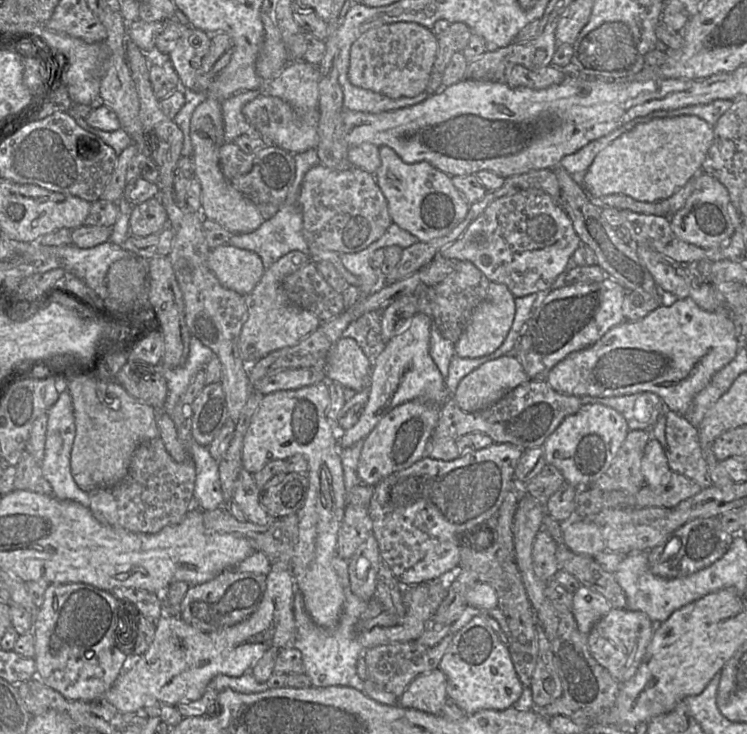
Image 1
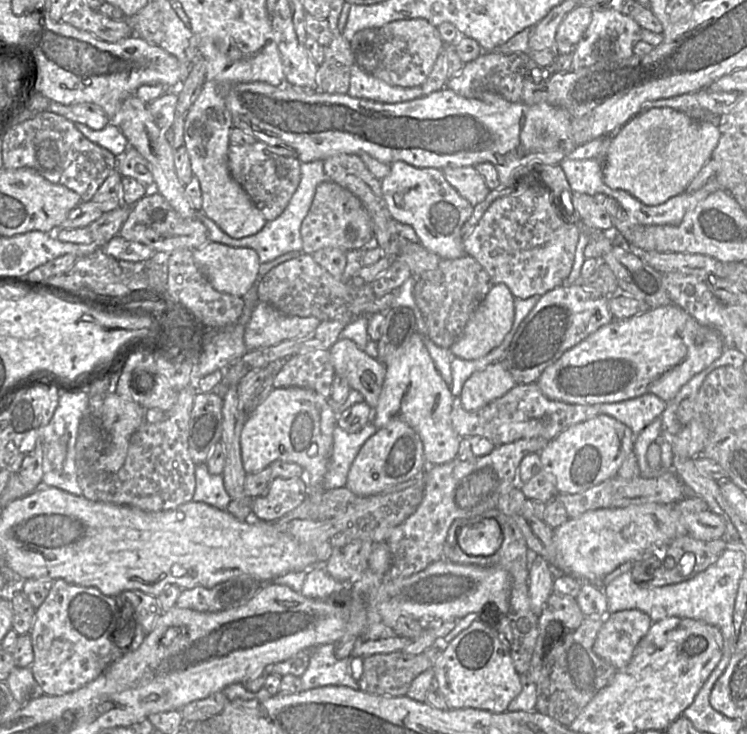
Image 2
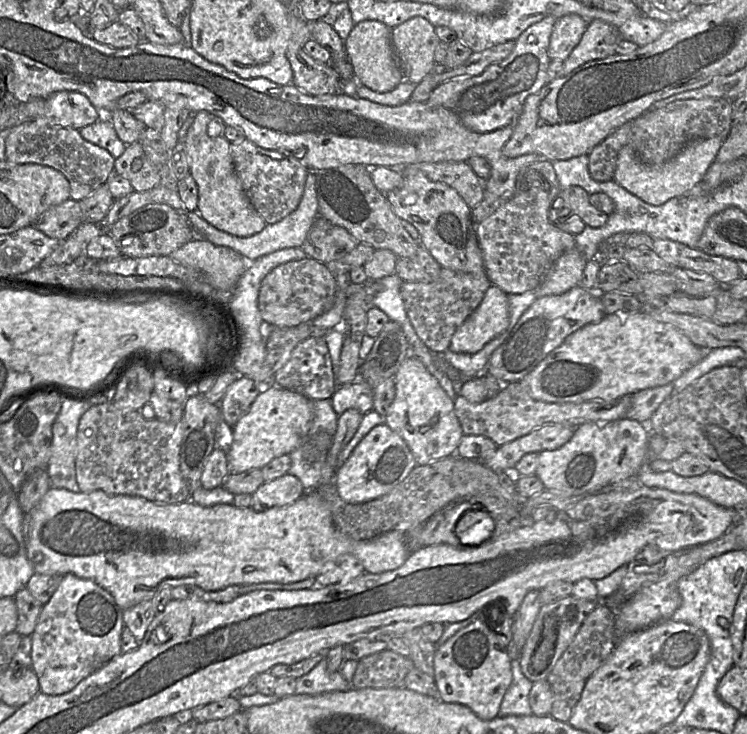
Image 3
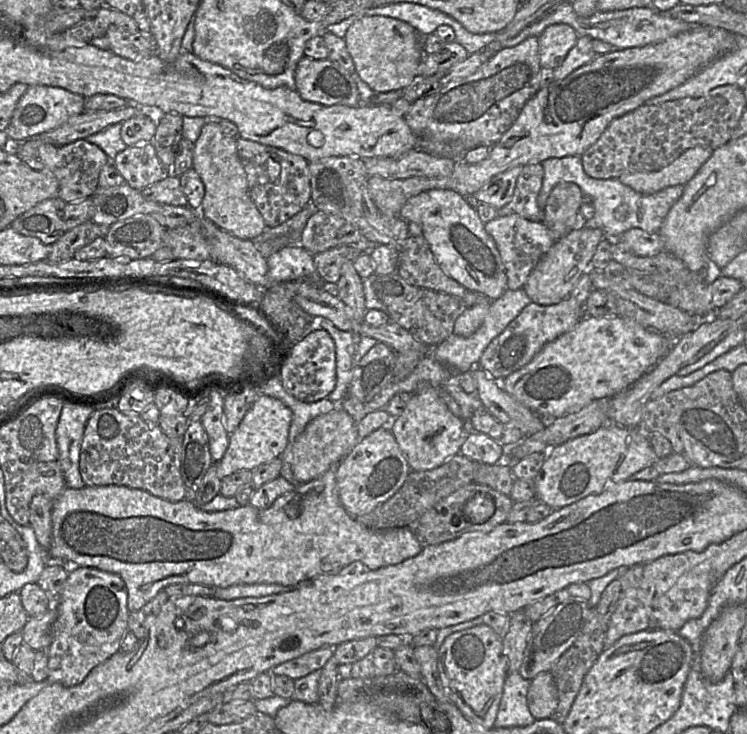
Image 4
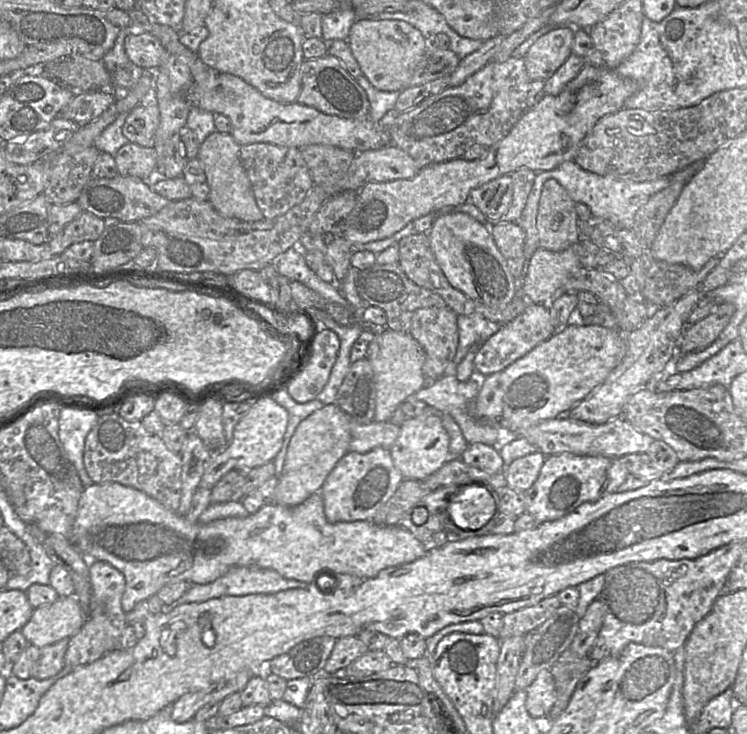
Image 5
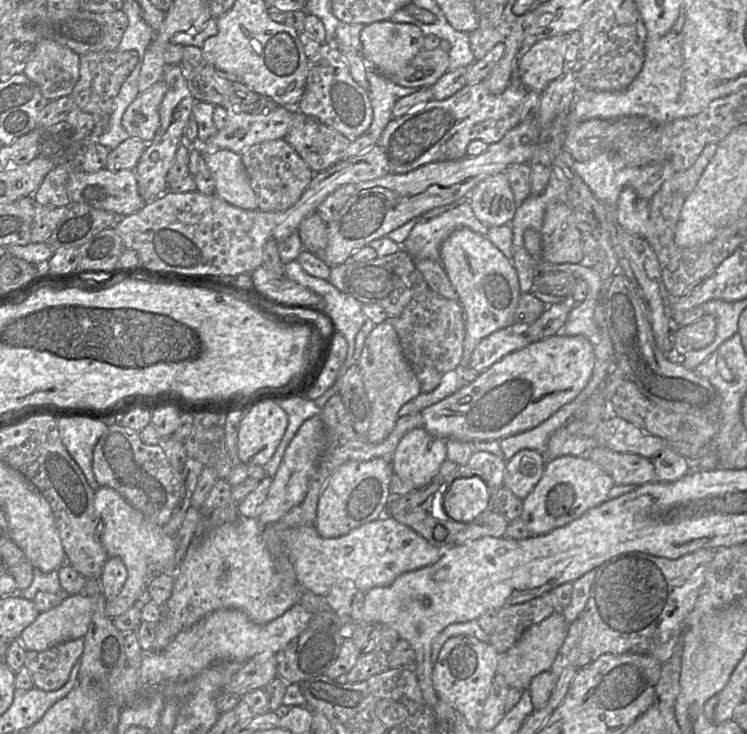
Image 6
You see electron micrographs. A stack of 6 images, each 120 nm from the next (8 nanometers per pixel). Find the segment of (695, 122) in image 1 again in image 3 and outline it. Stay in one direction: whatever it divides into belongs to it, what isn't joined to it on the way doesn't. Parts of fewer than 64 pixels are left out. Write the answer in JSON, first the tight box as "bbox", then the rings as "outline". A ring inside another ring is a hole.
{"bbox":[613,137,724,206],"outline":[[[719,137],[691,141],[673,159],[662,165],[643,163],[633,148],[626,145],[618,153],[613,180],[644,202],[655,206],[661,205],[701,183],[723,141],[724,139]]]}

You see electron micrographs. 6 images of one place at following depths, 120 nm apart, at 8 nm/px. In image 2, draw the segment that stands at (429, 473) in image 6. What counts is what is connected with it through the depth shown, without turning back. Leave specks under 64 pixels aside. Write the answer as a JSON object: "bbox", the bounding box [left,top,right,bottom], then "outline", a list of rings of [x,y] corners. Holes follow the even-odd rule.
{"bbox":[371,332,461,466],"outline":[[[414,332],[406,344],[385,359],[384,365],[385,379],[371,423],[377,429],[393,419],[408,424],[422,441],[426,466],[458,457],[461,437],[454,431],[450,418],[454,396],[435,368],[421,335]]]}

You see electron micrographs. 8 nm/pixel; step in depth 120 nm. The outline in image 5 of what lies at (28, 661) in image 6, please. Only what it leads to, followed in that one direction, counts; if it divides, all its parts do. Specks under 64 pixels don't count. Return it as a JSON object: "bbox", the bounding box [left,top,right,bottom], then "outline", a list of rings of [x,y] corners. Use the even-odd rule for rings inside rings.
{"bbox":[25,638,69,680],"outline":[[[69,638],[38,648],[28,645],[25,652],[32,661],[31,678],[43,680],[56,675],[64,667]]]}

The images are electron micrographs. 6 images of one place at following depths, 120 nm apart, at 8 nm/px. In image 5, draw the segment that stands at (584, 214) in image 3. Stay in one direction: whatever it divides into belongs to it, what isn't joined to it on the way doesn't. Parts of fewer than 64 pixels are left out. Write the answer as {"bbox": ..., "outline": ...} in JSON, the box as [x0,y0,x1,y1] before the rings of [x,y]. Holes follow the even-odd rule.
{"bbox":[537,180,581,252],"outline":[[[557,180],[545,182],[537,216],[540,247],[560,252],[581,241],[575,205]]]}

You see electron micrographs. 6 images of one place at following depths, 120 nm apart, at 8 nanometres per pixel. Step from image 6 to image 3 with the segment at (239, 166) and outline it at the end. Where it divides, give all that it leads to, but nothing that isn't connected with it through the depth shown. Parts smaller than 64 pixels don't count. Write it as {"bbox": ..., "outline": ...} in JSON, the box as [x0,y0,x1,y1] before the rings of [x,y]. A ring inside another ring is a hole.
{"bbox":[185,110,267,237],"outline":[[[206,110],[198,111],[193,116],[185,145],[190,174],[198,187],[197,212],[217,229],[233,236],[249,237],[259,233],[267,223],[249,201],[235,172],[231,143],[225,137],[225,122]]]}

